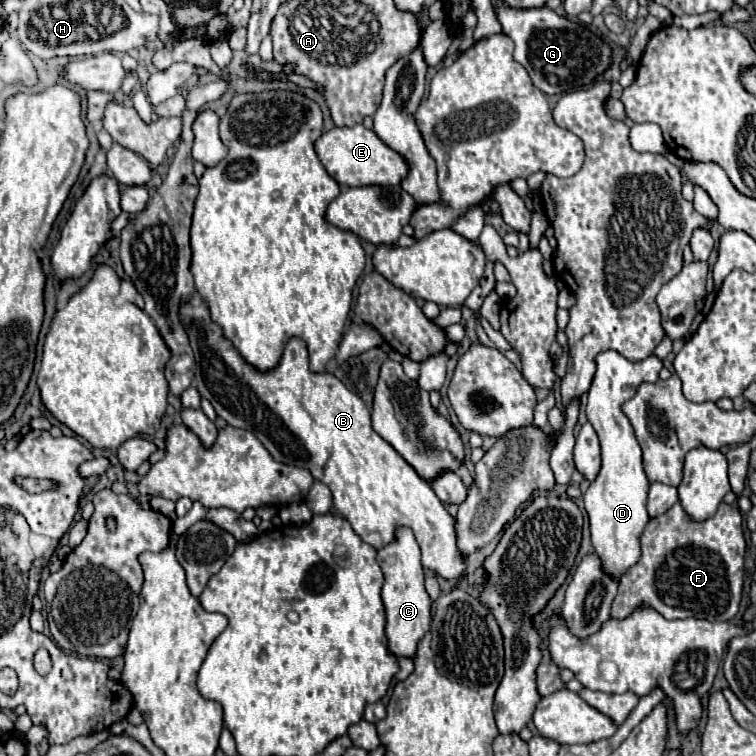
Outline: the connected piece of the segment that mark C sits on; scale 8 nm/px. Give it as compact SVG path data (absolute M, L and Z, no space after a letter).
M396 527L392 543L378 549L378 565L384 571L386 583L382 587L382 599L386 605L386 637L388 647L396 657L414 657L418 641L430 627L430 597L424 589L424 569L420 563L420 547L410 527Z

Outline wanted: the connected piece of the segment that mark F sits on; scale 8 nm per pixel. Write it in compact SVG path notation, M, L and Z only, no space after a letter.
M680 503L664 515L648 521L640 537L642 557L620 579L618 595L610 617L626 619L638 607L652 607L664 619L708 619L730 621L740 607L744 587L744 551L742 515L738 507L722 503L716 515L706 521L694 521Z

